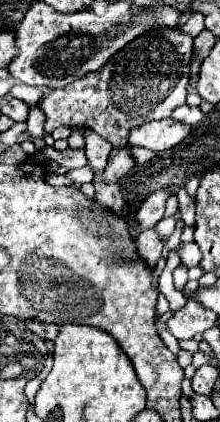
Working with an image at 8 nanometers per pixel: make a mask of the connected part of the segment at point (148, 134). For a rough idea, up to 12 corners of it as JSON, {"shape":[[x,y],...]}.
{"shape":[[164,118],[132,128],[128,144],[162,152],[192,126]]}

